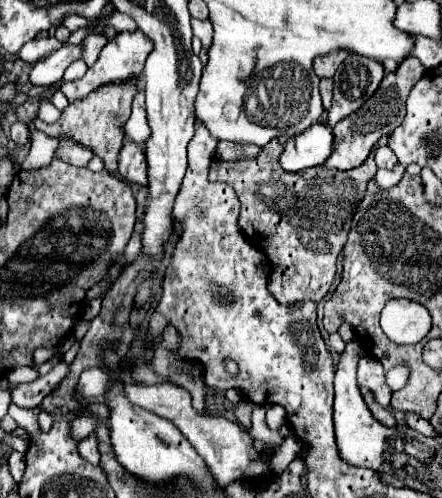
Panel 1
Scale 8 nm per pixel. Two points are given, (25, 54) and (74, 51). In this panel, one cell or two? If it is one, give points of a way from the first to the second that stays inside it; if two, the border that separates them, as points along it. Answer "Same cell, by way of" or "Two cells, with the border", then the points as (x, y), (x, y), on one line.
Two cells, with the border (29, 66), (32, 66), (35, 62), (38, 62), (43, 58), (46, 58), (51, 52), (54, 52), (55, 50), (58, 50), (62, 47)

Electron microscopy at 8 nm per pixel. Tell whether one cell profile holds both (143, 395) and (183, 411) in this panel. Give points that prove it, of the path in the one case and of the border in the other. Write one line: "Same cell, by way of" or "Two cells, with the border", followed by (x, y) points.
Same cell, by way of (185, 408)

